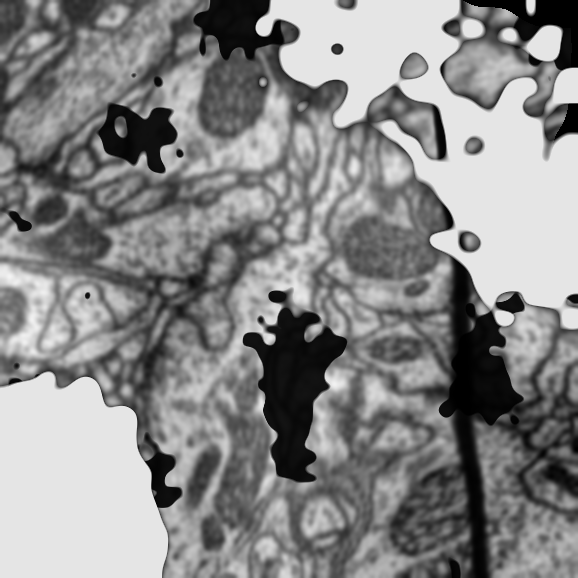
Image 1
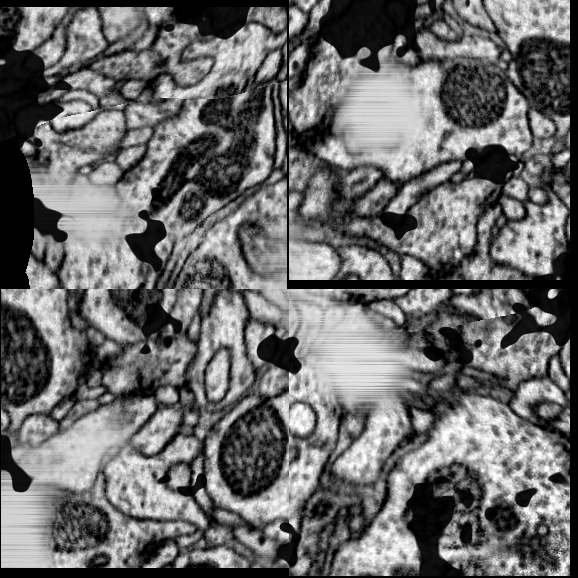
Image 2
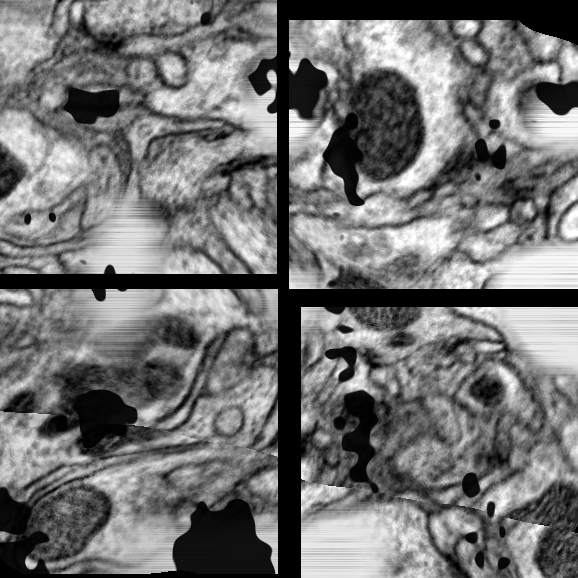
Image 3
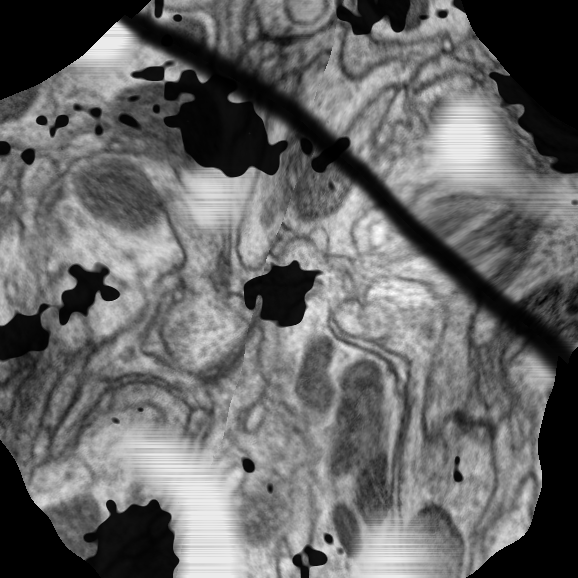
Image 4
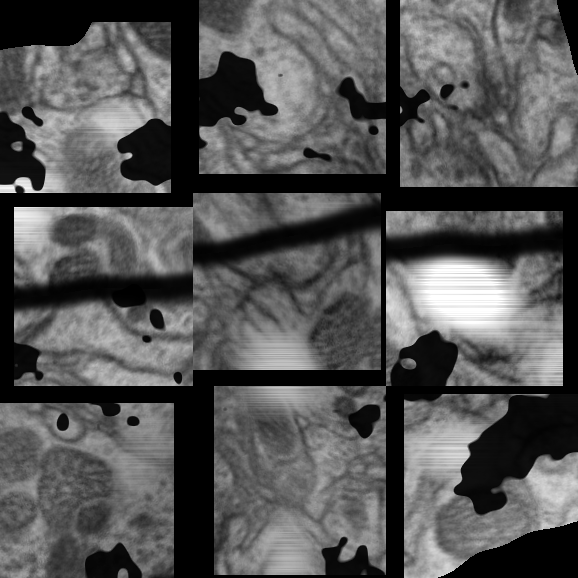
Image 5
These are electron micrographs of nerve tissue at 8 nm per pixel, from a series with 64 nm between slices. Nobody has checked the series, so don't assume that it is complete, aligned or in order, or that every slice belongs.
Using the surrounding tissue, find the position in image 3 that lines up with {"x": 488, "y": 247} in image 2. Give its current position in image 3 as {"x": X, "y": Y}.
{"x": 197, "y": 204}

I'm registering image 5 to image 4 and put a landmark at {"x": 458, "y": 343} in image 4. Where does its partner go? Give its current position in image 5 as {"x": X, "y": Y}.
{"x": 102, "y": 342}

